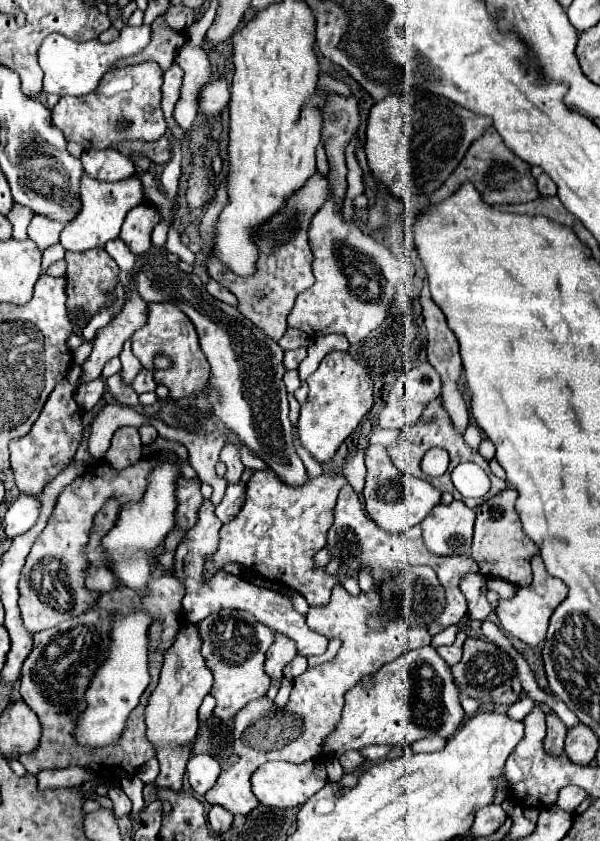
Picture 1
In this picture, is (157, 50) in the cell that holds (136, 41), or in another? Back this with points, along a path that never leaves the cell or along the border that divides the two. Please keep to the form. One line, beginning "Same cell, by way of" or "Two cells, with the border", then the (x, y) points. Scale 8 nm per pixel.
Two cells, with the border (114, 68), (114, 65), (118, 64), (121, 60), (137, 55), (140, 51), (147, 48), (152, 40), (152, 24)

